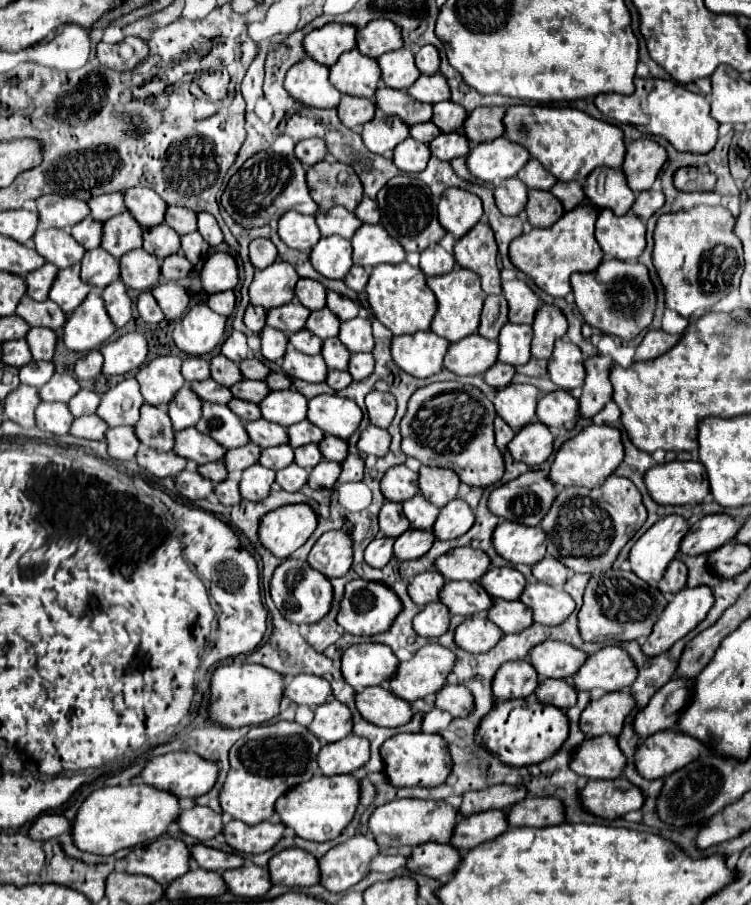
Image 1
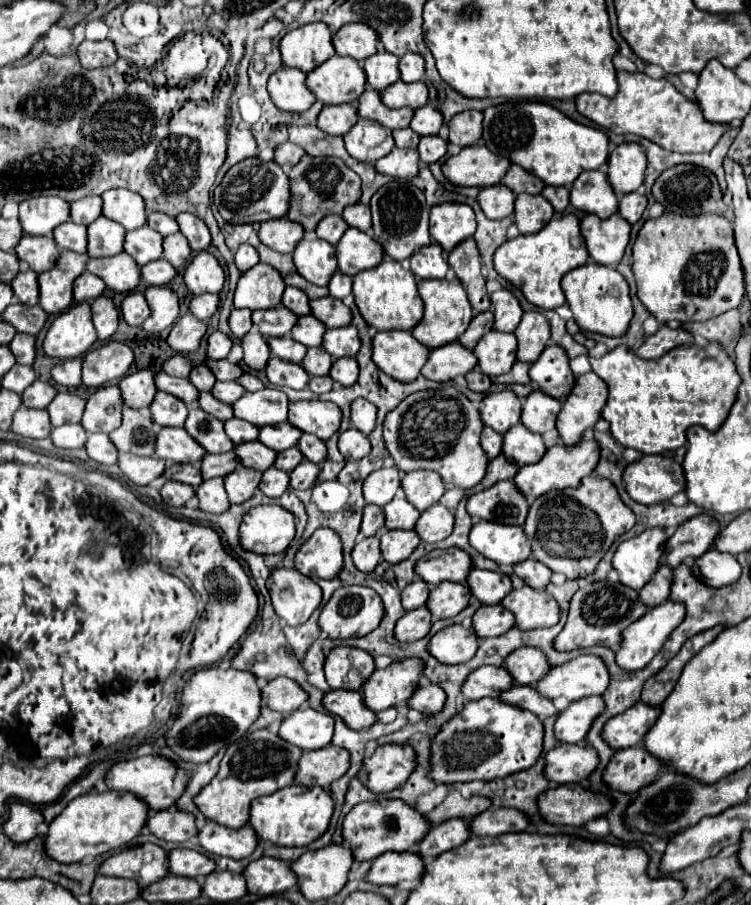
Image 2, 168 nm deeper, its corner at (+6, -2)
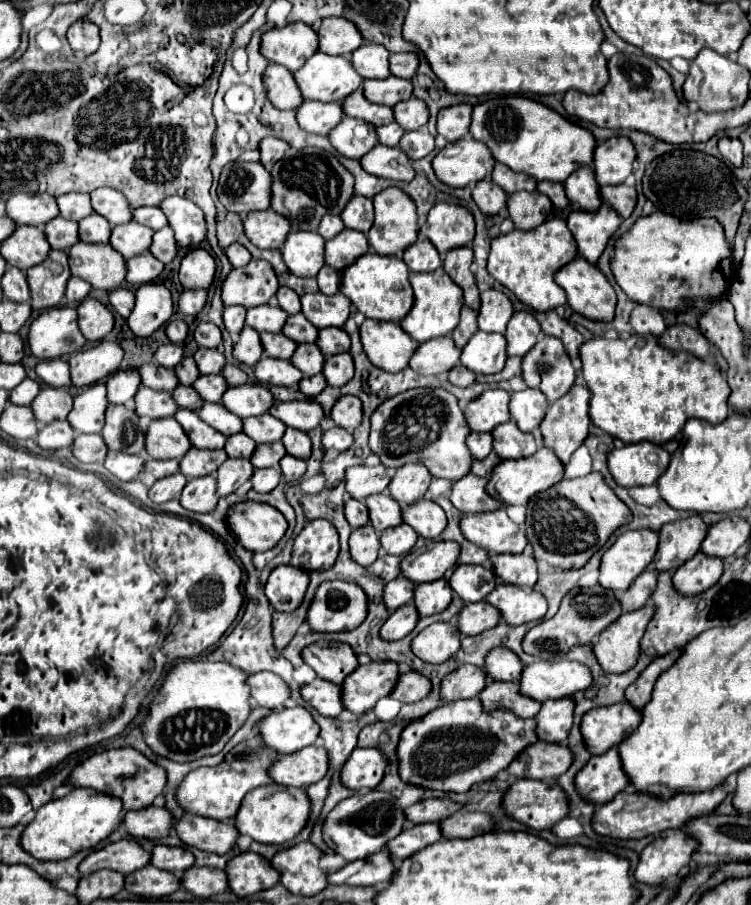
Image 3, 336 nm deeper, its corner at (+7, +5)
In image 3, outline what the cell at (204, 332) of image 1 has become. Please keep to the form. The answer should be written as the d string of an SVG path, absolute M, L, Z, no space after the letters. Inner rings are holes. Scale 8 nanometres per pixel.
M176 319L176 321L170 321L168 327L166 327L166 337L172 341L172 343L182 343L188 335L188 325L182 321L182 319Z

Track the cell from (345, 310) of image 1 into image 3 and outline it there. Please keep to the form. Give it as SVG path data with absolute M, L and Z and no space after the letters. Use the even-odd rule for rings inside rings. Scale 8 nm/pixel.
M338 291L334 295L314 293L300 297L304 317L318 329L342 327L350 315L350 301Z

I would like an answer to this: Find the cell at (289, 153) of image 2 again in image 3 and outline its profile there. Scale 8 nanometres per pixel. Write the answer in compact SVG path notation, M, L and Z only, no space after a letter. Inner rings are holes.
M266 137L260 141L258 149L260 149L260 163L266 169L270 169L280 157L284 157L284 151L288 149L288 145L284 145L284 141L280 141L276 137Z

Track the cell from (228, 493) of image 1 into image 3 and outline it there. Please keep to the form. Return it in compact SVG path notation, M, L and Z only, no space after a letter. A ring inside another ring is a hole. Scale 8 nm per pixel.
M204 475L190 479L182 491L180 505L188 511L198 511L198 513L208 513L216 507L218 503L218 493L216 493L216 477L214 475Z

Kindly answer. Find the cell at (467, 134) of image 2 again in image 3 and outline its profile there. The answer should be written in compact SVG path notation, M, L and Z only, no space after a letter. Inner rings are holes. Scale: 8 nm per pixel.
M460 103L440 109L436 119L436 131L448 141L458 141L468 135L468 121L472 119L472 105Z

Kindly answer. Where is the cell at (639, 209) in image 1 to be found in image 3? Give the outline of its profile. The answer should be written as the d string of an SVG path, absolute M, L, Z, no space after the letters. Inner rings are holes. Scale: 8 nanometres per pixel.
M606 185L600 187L600 199L606 201L622 219L632 215L636 205L636 189L628 185Z

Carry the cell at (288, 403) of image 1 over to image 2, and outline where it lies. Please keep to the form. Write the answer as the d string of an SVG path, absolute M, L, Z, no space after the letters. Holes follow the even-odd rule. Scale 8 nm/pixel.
M263 388L259 392L247 392L233 404L235 416L263 428L267 424L287 422L289 398L285 392L275 388Z

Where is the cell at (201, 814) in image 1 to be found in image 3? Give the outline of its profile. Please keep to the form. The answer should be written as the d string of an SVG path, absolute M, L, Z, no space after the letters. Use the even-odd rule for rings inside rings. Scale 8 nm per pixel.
M150 805L148 809L128 811L122 819L122 827L136 839L162 839L170 835L174 817L164 807Z

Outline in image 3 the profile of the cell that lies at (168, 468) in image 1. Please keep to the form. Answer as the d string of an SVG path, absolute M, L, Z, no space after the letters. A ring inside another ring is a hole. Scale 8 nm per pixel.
M108 453L104 467L118 479L118 481L130 481L138 477L138 473L144 467L144 459L128 453Z

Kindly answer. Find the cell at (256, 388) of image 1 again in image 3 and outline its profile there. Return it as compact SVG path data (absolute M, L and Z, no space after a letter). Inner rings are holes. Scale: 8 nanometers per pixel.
M200 375L192 387L204 401L210 401L210 403L218 403L224 391L228 389L226 381L220 375Z

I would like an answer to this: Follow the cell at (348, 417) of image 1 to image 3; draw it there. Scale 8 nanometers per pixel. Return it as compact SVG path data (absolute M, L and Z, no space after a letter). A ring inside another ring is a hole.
M312 399L286 401L286 403L276 401L268 413L272 417L280 419L286 427L294 427L294 429L300 429L300 431L310 431L310 429L318 427L322 417L324 417L322 405L312 401Z

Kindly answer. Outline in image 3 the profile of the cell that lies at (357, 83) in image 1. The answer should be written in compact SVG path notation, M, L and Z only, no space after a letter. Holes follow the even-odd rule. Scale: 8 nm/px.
M316 51L302 69L294 73L304 99L342 101L362 85L362 77L352 69L348 57L332 57Z

